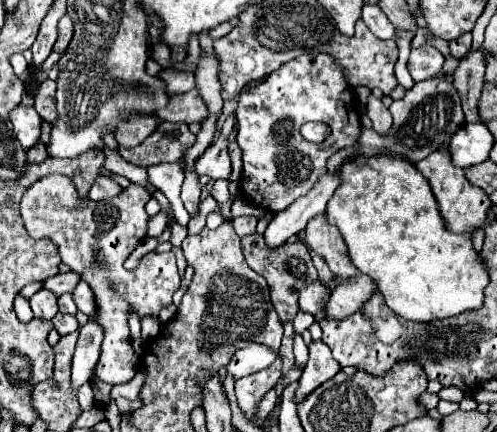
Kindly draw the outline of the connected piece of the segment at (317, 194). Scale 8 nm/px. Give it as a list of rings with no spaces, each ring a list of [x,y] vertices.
[[[325,172],[303,198],[297,198],[283,212],[277,212],[275,218],[267,224],[267,230],[263,234],[267,248],[277,248],[277,246],[285,244],[291,236],[305,230],[307,222],[313,216],[325,212],[327,200],[333,196],[335,188],[341,184],[339,180],[341,180],[339,172],[335,172],[335,174]]]

